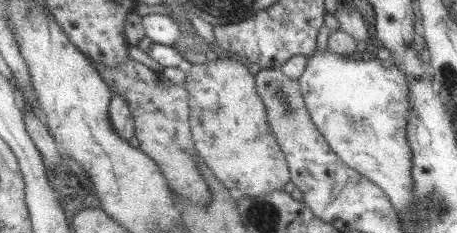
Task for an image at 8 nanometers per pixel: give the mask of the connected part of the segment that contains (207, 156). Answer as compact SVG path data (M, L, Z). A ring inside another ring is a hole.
M222 59L204 60L201 64L191 64L185 68L183 87L187 89L189 102L189 131L193 138L193 147L212 171L218 182L221 182L234 201L242 197L256 197L274 190L283 190L289 181L289 170L284 155L272 136L263 102L257 95L254 86L254 70L244 62Z

